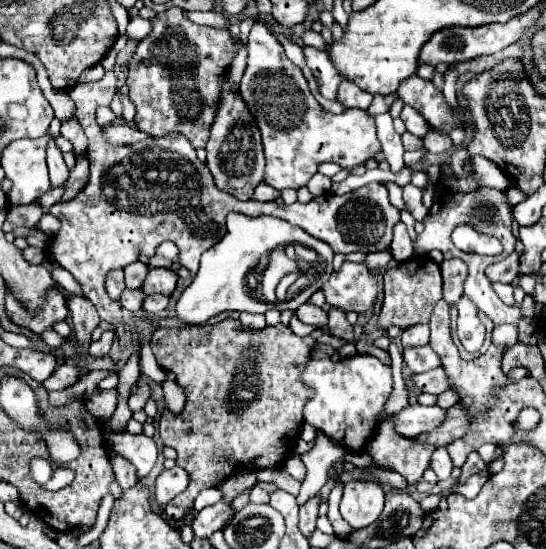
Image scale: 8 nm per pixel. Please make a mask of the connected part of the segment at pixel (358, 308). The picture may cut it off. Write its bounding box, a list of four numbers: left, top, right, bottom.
[323,261,377,313]

